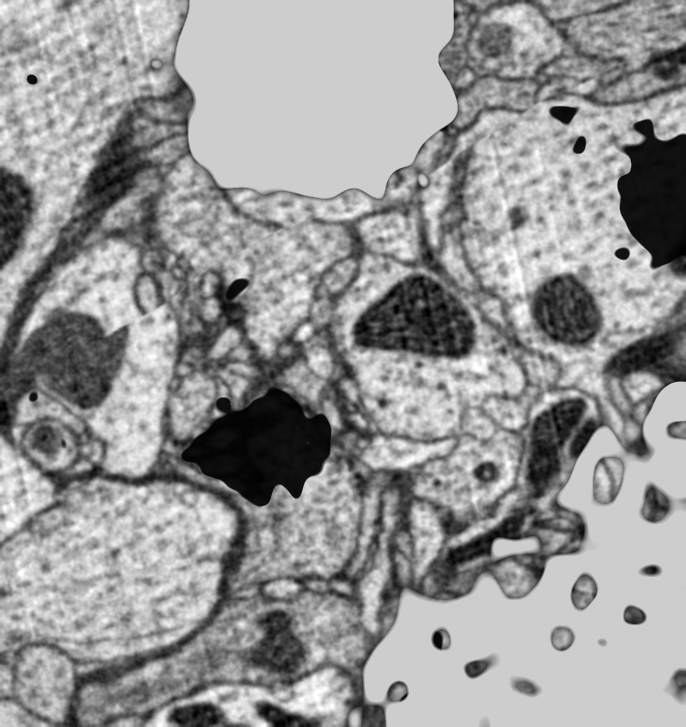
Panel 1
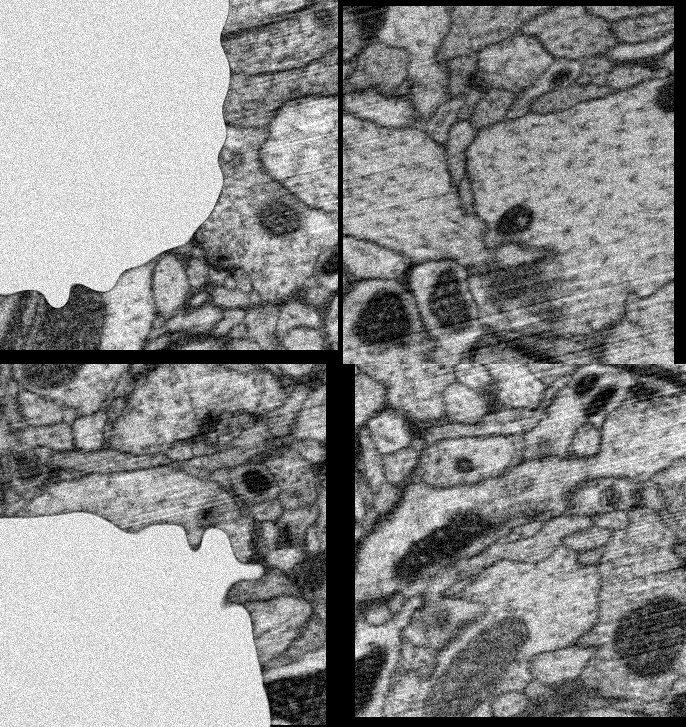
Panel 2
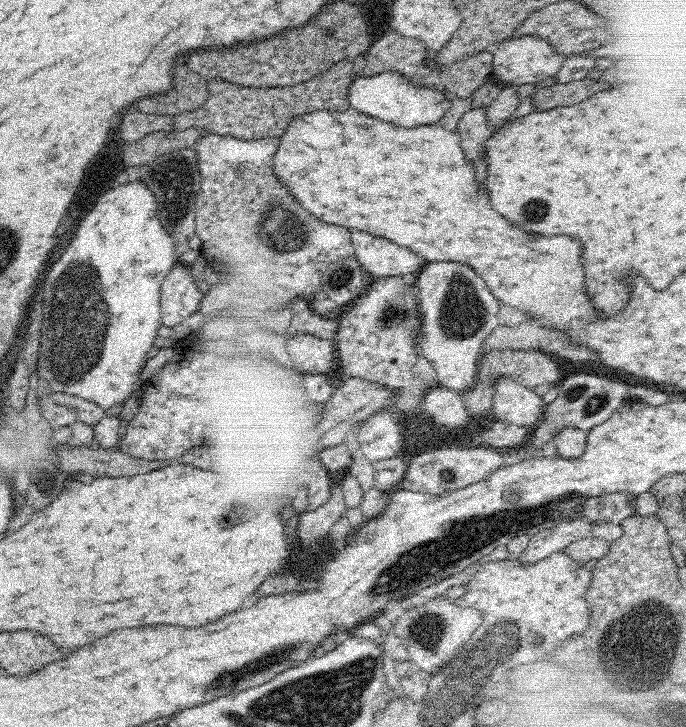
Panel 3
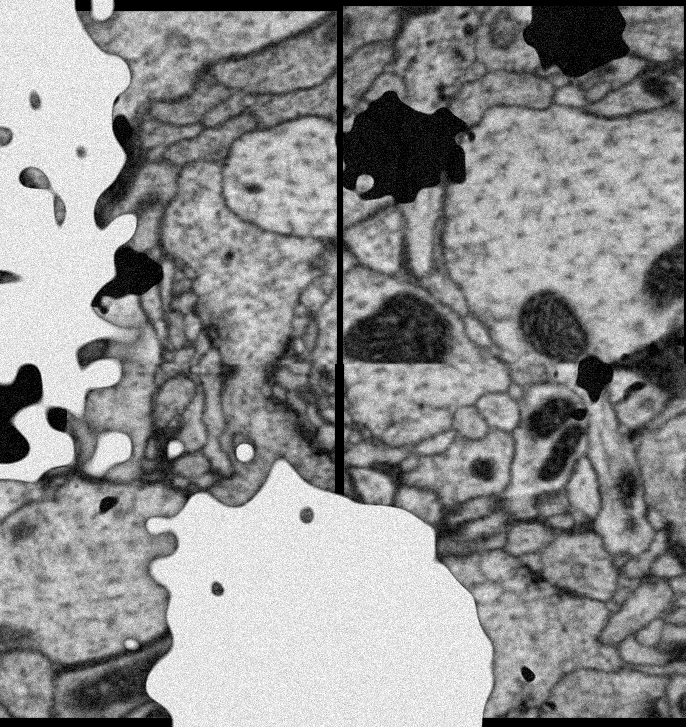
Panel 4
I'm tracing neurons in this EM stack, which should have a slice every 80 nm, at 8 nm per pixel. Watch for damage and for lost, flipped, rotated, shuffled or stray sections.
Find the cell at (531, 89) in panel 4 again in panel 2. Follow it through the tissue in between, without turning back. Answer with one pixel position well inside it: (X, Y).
(491, 110)

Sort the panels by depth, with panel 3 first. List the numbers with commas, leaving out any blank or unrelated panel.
3, 2, 1, 4

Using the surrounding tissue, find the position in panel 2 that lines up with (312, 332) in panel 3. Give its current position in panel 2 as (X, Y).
(306, 318)

